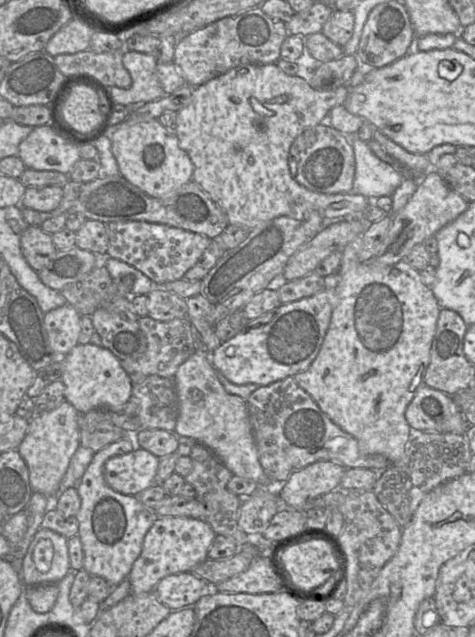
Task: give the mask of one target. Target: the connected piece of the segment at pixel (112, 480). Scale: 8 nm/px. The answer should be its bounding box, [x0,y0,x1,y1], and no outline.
[104,448,159,496]

